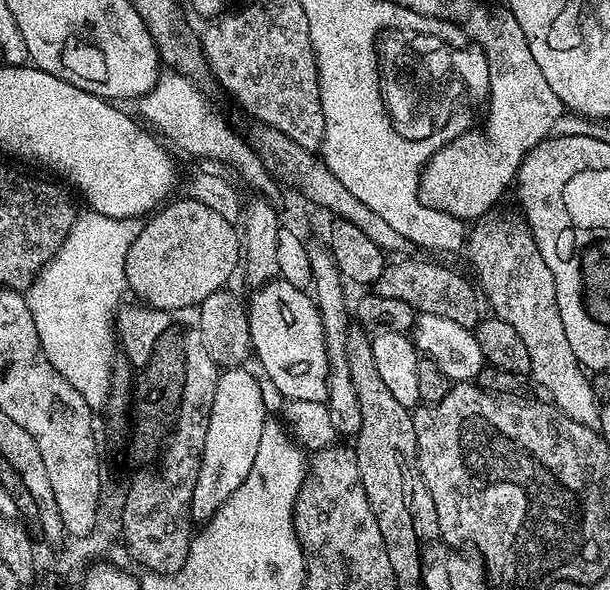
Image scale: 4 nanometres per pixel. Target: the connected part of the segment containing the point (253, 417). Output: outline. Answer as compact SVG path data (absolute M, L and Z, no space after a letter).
M226 368L218 375L216 397L212 400L212 416L208 416L208 432L204 436L204 456L190 505L190 517L198 524L205 524L212 516L216 516L228 496L232 496L232 492L236 492L240 484L244 484L256 461L260 436L264 436L268 421L266 398L258 383L259 375L246 369Z

